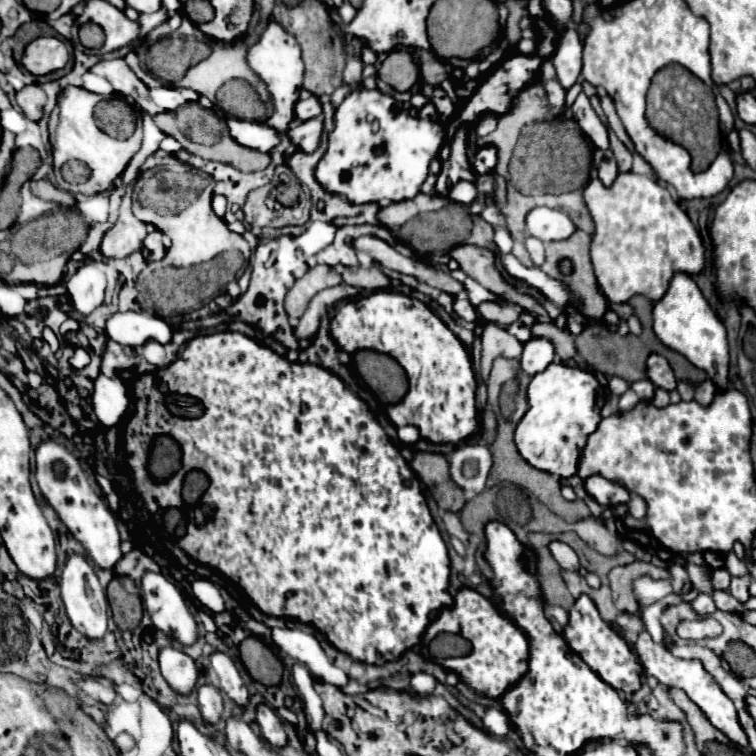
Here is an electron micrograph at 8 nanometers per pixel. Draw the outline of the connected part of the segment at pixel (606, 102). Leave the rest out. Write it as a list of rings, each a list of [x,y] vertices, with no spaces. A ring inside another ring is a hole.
[[[607,93],[601,95],[601,105],[603,105],[603,111],[605,111],[605,117],[607,117],[609,127],[615,131],[615,135],[621,139],[621,143],[623,143],[625,147],[629,147],[629,149],[635,153],[633,143],[631,143],[631,139],[629,139],[629,135],[627,135],[627,131],[625,131],[621,119],[619,119],[619,115],[617,115],[617,111],[615,111],[615,105],[613,105],[613,101],[611,101],[611,97],[609,97]]]

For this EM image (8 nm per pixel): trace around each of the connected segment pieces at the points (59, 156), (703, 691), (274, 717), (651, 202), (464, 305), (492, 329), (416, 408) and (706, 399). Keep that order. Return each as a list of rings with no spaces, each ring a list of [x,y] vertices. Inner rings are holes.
[[[65,87],[57,99],[57,109],[51,113],[51,119],[49,119],[49,137],[51,137],[51,147],[53,147],[55,171],[59,171],[61,165],[69,159],[79,159],[79,161],[87,163],[91,169],[91,177],[83,185],[59,183],[59,187],[63,187],[65,191],[69,191],[73,195],[75,193],[91,195],[91,193],[101,193],[101,191],[111,189],[113,181],[125,171],[127,163],[141,147],[141,131],[135,131],[129,139],[121,141],[121,139],[109,137],[105,131],[101,131],[97,127],[95,117],[93,117],[93,109],[99,101],[103,101],[101,95],[91,93],[83,87]]]
[[[641,631],[639,633],[639,639],[635,643],[635,651],[637,651],[637,657],[645,669],[647,675],[653,675],[659,679],[659,683],[667,685],[667,687],[675,687],[675,689],[683,689],[689,699],[693,703],[697,703],[701,707],[701,711],[707,715],[707,719],[719,729],[723,731],[733,743],[741,745],[741,747],[747,747],[749,745],[749,739],[739,723],[739,717],[737,717],[737,709],[733,705],[733,701],[721,691],[721,687],[717,685],[717,681],[705,671],[703,663],[701,661],[687,661],[687,659],[677,659],[673,657],[673,653],[665,647],[665,645],[659,645],[651,639],[651,635],[647,631]]]
[[[259,705],[257,707],[257,723],[261,727],[261,735],[273,745],[273,747],[283,747],[287,743],[287,735],[283,729],[283,721],[279,715],[269,707],[269,705]]]
[[[619,173],[611,187],[591,179],[583,197],[595,221],[591,261],[597,283],[611,303],[625,303],[635,293],[659,301],[675,273],[697,275],[703,271],[705,247],[701,237],[669,189],[645,175]]]
[[[455,299],[455,313],[461,319],[465,319],[465,321],[477,321],[477,311],[475,311],[475,307],[469,301]]]
[[[493,323],[485,325],[481,341],[483,341],[483,353],[481,353],[481,377],[483,379],[489,377],[491,365],[497,357],[515,359],[515,357],[521,357],[521,351],[523,351],[523,343],[517,337],[513,337],[505,327],[493,325]]]
[[[377,291],[369,297],[345,303],[331,321],[331,337],[347,353],[371,349],[391,355],[409,377],[409,393],[397,405],[387,407],[397,425],[415,425],[423,439],[453,443],[469,439],[477,429],[477,381],[471,359],[459,337],[419,299]]]
[[[705,379],[703,383],[699,383],[697,385],[697,389],[695,389],[695,399],[701,403],[701,405],[709,405],[711,401],[713,401],[713,397],[715,397],[715,385],[713,385],[713,381],[711,379]]]

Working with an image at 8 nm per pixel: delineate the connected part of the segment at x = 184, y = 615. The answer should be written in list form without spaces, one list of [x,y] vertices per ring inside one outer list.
[[[147,571],[141,581],[141,593],[143,605],[157,629],[183,645],[197,641],[197,623],[189,610],[187,597],[168,577]]]

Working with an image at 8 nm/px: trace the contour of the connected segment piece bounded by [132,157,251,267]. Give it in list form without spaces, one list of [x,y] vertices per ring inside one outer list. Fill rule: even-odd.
[[[174,157],[171,159],[169,164],[151,171],[143,171],[135,181],[132,194],[132,211],[135,217],[141,219],[143,223],[155,225],[171,239],[171,247],[161,259],[161,263],[173,267],[191,267],[211,261],[219,253],[235,251],[235,249],[241,251],[243,257],[247,259],[251,255],[251,247],[245,241],[245,237],[231,233],[225,221],[217,217],[211,207],[211,197],[215,187],[213,177],[181,163]]]

